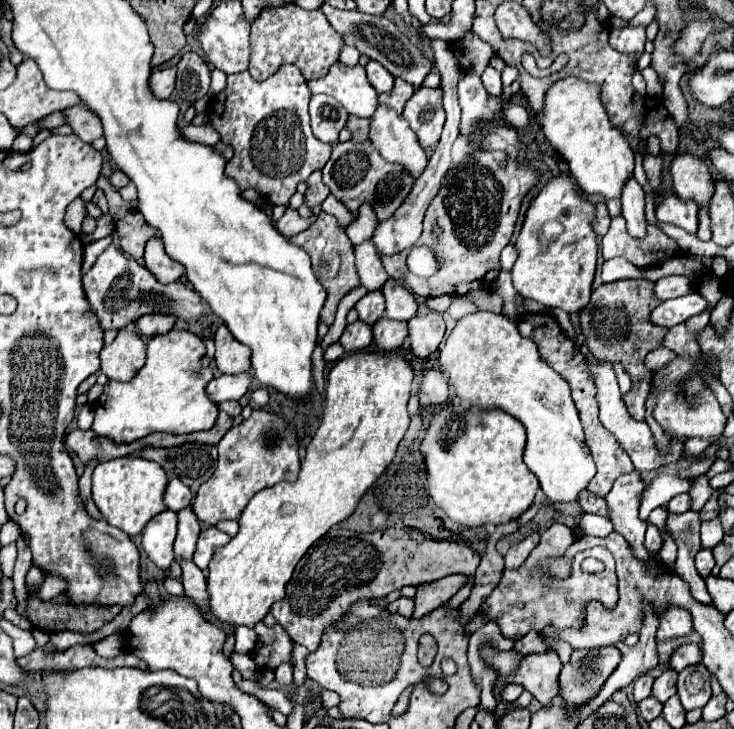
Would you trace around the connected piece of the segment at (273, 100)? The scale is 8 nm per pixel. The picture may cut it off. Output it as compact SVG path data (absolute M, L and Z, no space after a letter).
M284 64L264 82L256 82L248 72L228 76L226 90L210 102L210 124L216 126L222 142L234 148L234 158L226 164L226 174L236 178L240 190L256 188L272 204L286 206L298 182L304 182L314 170L324 168L332 146L320 142L310 130L310 96L312 92L302 72L292 64Z

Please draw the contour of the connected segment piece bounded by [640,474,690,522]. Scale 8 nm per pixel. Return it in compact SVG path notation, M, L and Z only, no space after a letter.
M656 474L654 480L648 484L648 488L642 494L642 502L640 502L640 519L646 522L648 514L654 508L666 505L672 496L678 496L680 492L688 492L690 490L690 482L682 480L678 476L670 476L670 474Z

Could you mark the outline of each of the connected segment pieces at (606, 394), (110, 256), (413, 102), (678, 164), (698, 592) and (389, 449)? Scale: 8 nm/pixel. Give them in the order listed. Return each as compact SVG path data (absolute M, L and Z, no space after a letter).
M586 358L586 362L588 362L588 370L590 370L590 374L596 382L596 402L598 402L598 408L600 408L598 418L600 418L602 426L606 430L610 430L610 434L614 434L616 440L622 444L622 448L628 452L628 456L634 462L634 468L638 472L644 472L644 470L658 470L660 466L666 466L670 462L678 462L684 454L684 446L678 440L670 440L668 450L660 452L658 444L656 444L656 438L650 432L650 426L646 422L638 422L638 420L630 418L630 414L628 414L628 410L622 402L622 394L620 394L620 388L618 388L612 366L608 362L598 362L598 360L592 360L592 358Z
M110 244L94 262L94 266L84 274L84 292L96 312L104 330L124 328L126 324L138 320L144 314L172 314L184 320L194 320L204 312L200 296L190 290L184 282L160 284L142 264L120 252L116 244Z
M418 88L414 96L406 102L402 116L410 122L410 128L418 136L422 148L430 148L440 140L442 126L446 120L442 108L442 90L436 88Z
M676 152L672 156L670 174L674 190L682 200L694 200L700 206L708 206L714 194L714 182L708 164L690 152Z
M692 510L684 514L668 514L666 526L670 528L674 542L678 544L678 558L674 562L674 572L690 584L692 596L702 604L712 604L712 598L706 590L704 578L696 572L694 556L702 548L700 546L700 516Z
M354 352L334 364L326 382L322 424L306 448L298 480L280 482L272 488L258 492L240 514L238 534L226 546L216 550L208 566L210 610L218 620L234 626L254 628L254 624L268 614L272 604L284 598L284 588L306 550L334 524L354 514L360 498L370 490L370 486L380 478L380 474L384 474L388 464L394 460L396 448L404 432L408 430L410 420L406 404L410 398L412 378L412 368L398 354Z

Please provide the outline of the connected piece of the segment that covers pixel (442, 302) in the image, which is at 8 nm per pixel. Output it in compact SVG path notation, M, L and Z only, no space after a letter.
M442 295L435 298L427 298L424 304L432 311L444 313L447 311L453 301L453 296Z

